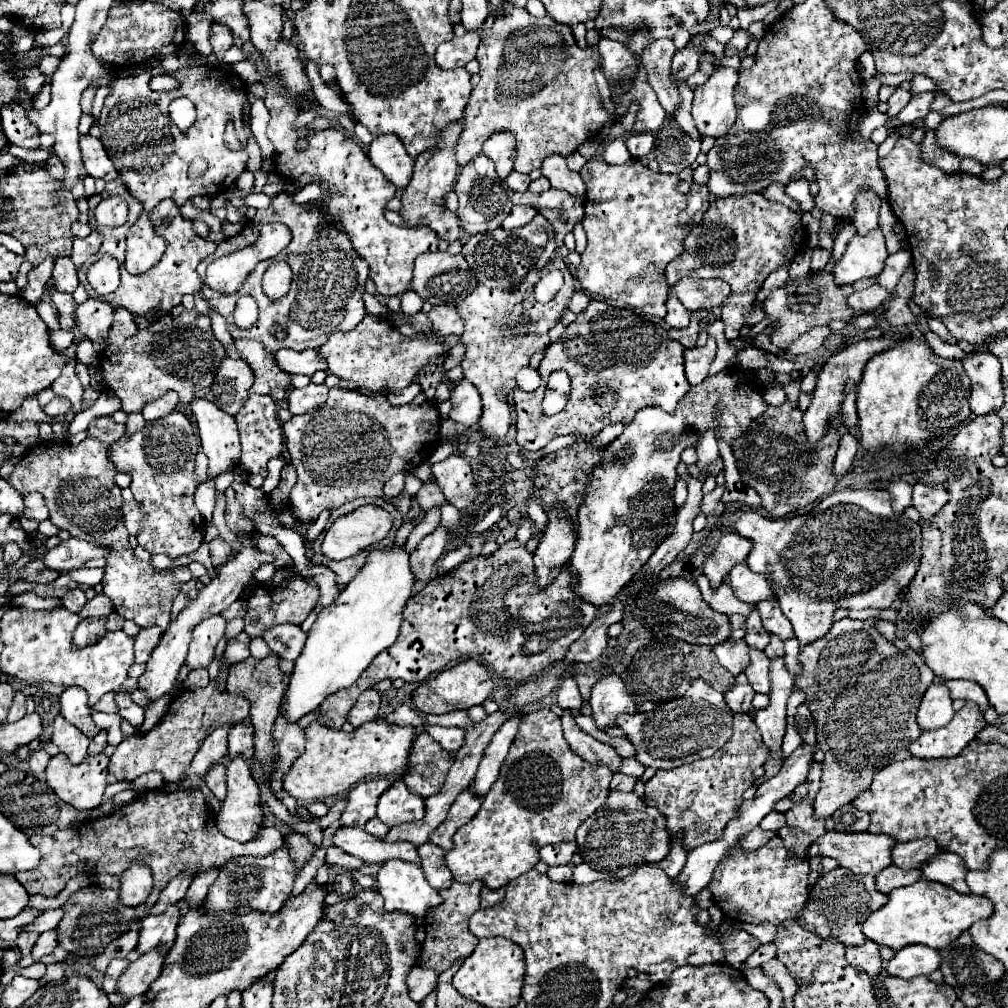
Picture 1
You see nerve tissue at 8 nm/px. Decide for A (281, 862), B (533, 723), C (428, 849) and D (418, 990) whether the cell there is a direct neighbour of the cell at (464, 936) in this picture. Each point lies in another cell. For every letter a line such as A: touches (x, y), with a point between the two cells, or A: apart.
A: apart
B: touches (469, 882)
C: touches (447, 887)
D: touches (428, 967)

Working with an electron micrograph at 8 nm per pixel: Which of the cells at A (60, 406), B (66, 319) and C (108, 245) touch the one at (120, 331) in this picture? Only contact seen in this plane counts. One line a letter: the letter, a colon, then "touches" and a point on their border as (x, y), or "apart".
A: apart
B: apart
C: touches (127, 310)

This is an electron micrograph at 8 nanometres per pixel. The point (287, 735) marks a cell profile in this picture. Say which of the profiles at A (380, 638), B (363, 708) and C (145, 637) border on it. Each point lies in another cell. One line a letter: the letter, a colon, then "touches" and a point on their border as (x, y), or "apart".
A: touches (286, 718)
B: apart
C: apart

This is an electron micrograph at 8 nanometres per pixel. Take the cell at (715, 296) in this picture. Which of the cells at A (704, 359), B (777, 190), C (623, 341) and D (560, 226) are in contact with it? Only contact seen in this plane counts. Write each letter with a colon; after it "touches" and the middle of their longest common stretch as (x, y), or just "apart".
A: apart
B: apart
C: apart
D: apart

